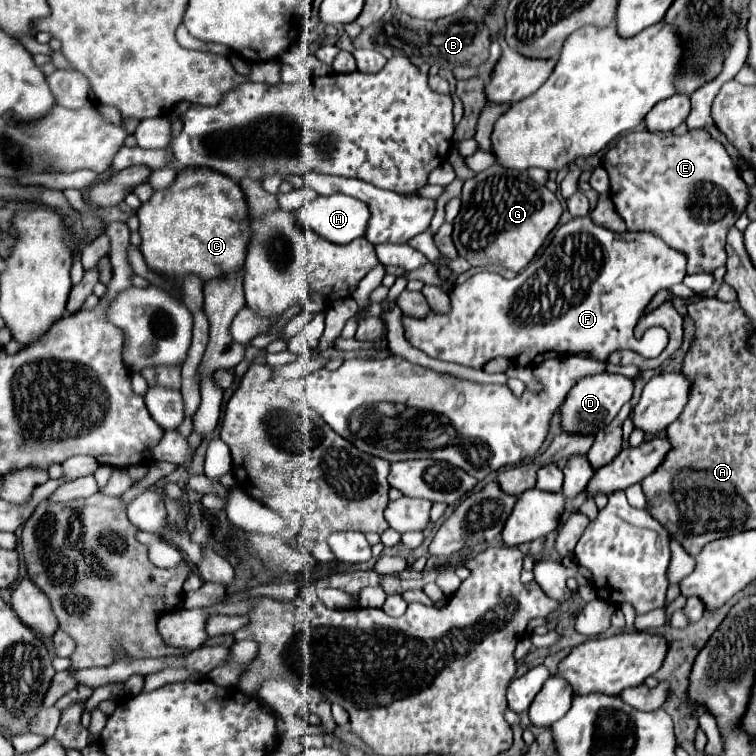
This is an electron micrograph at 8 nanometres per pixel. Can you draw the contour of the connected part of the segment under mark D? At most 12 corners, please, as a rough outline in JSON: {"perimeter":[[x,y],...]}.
{"perimeter":[[622,374],[582,378],[566,396],[562,426],[596,434],[630,402]]}

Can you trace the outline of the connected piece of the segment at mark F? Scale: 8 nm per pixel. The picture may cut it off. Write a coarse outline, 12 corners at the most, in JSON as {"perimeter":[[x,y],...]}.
{"perimeter":[[562,224],[506,280],[478,272],[450,312],[402,312],[432,358],[484,368],[616,350],[686,258],[648,232]]}

